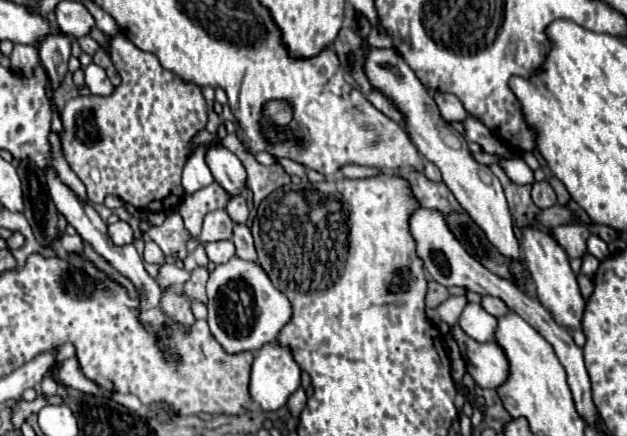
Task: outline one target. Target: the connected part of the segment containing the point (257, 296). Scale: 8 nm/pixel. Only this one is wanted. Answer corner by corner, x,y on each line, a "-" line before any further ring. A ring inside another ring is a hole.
239,257
217,265
207,281
207,323
211,335
227,353
259,351
263,345
277,341
279,331
291,321
291,303
267,277
267,273
251,261

